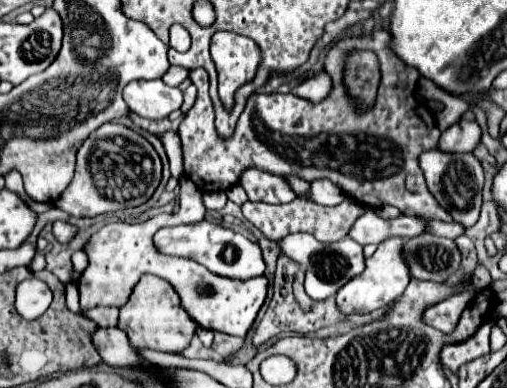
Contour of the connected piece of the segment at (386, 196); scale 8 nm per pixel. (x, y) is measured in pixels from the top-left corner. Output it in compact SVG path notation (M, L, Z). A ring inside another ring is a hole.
M373 31L371 35L359 35L359 37L343 37L341 41L333 43L331 49L327 51L323 71L331 77L333 87L331 93L319 101L311 103L307 99L295 97L292 93L271 93L271 95L253 95L249 97L245 111L241 113L241 119L237 121L237 127L233 131L233 137L219 137L215 129L215 111L213 103L209 97L209 77L205 69L195 69L189 73L189 79L197 87L197 101L189 109L189 113L183 117L179 125L179 139L181 139L181 151L183 151L183 165L187 177L201 189L201 191L227 191L229 187L239 183L239 177L245 169L255 167L267 173L275 175L295 175L305 181L315 181L315 179L331 179L337 187L341 187L349 197L353 197L359 203L365 203L369 207L383 207L383 205L393 205L401 209L403 215L413 215L413 217L427 217L427 219L439 219L439 221L453 221L451 215L437 203L435 197L431 197L431 191L425 185L425 177L419 167L419 155L427 149L433 149L439 143L441 131L435 125L433 113L417 103L415 99L415 87L419 81L417 69L411 69L403 65L389 47L391 35L387 31ZM349 49L369 49L377 55L379 61L379 71L381 71L381 81L379 81L379 91L377 91L377 101L375 107L369 113L355 113L353 103L349 101L347 89L343 87L341 73L343 73L343 61Z

